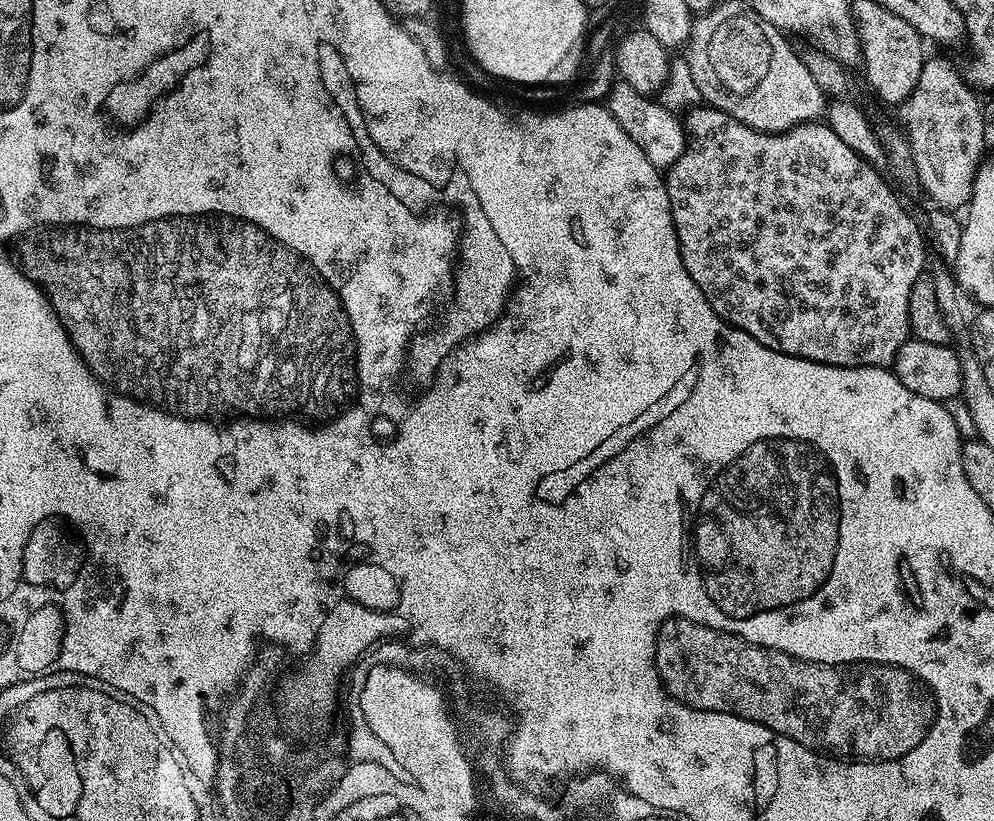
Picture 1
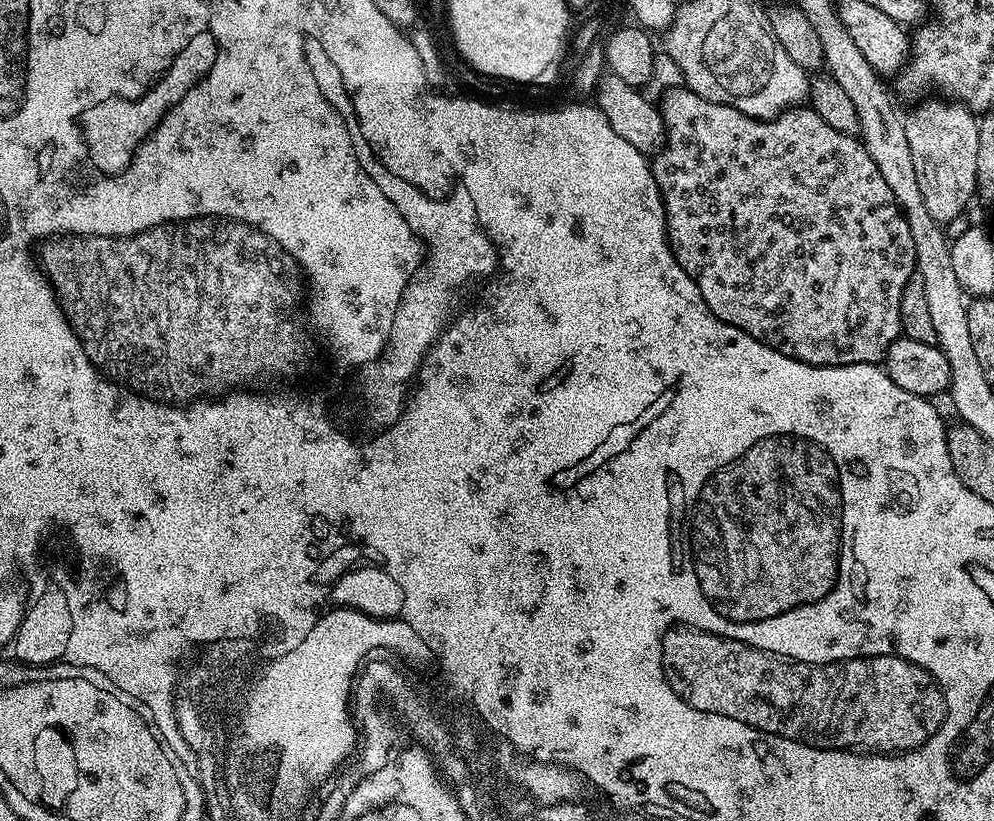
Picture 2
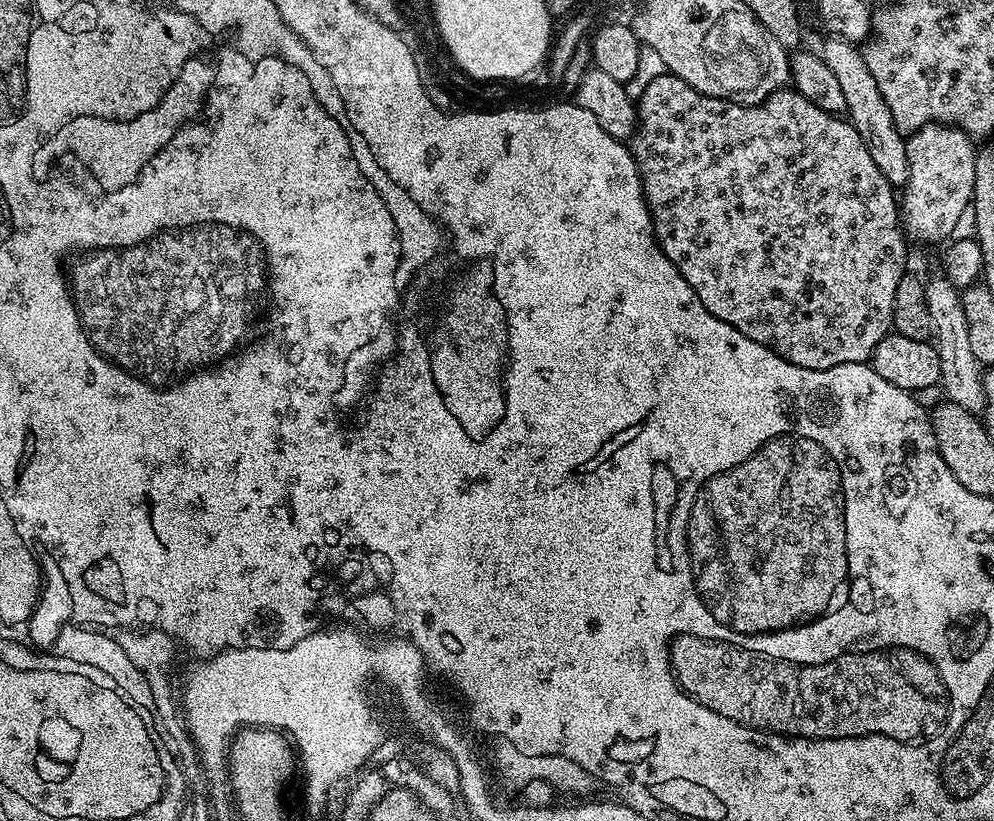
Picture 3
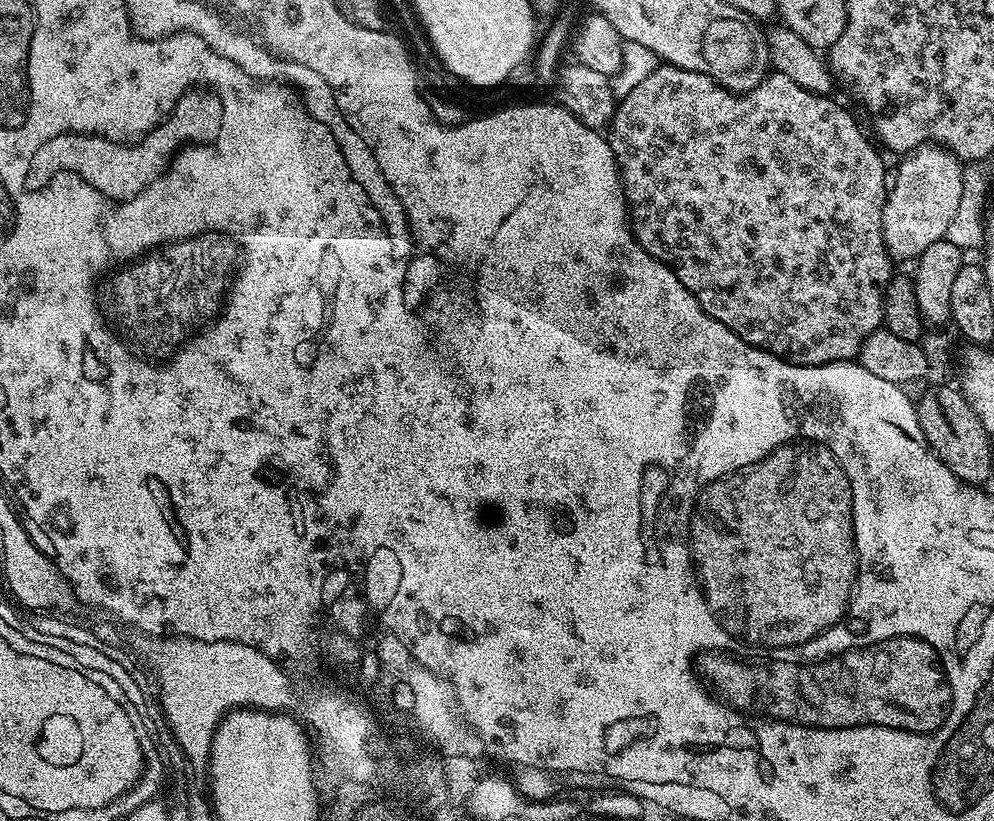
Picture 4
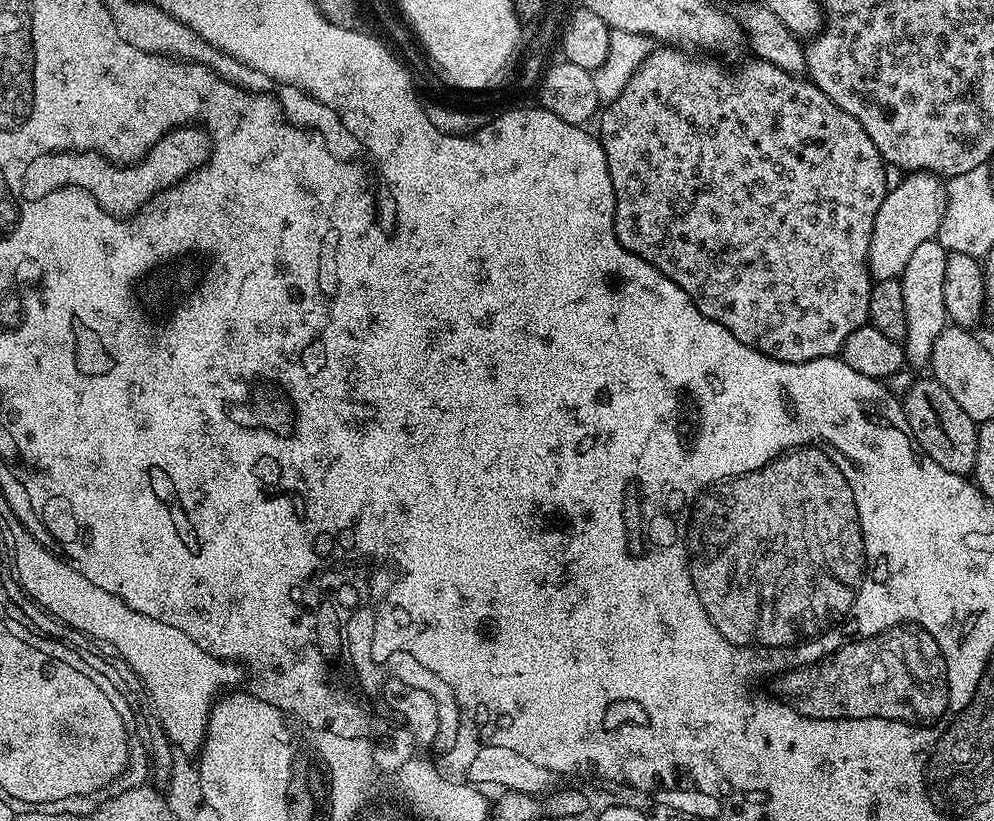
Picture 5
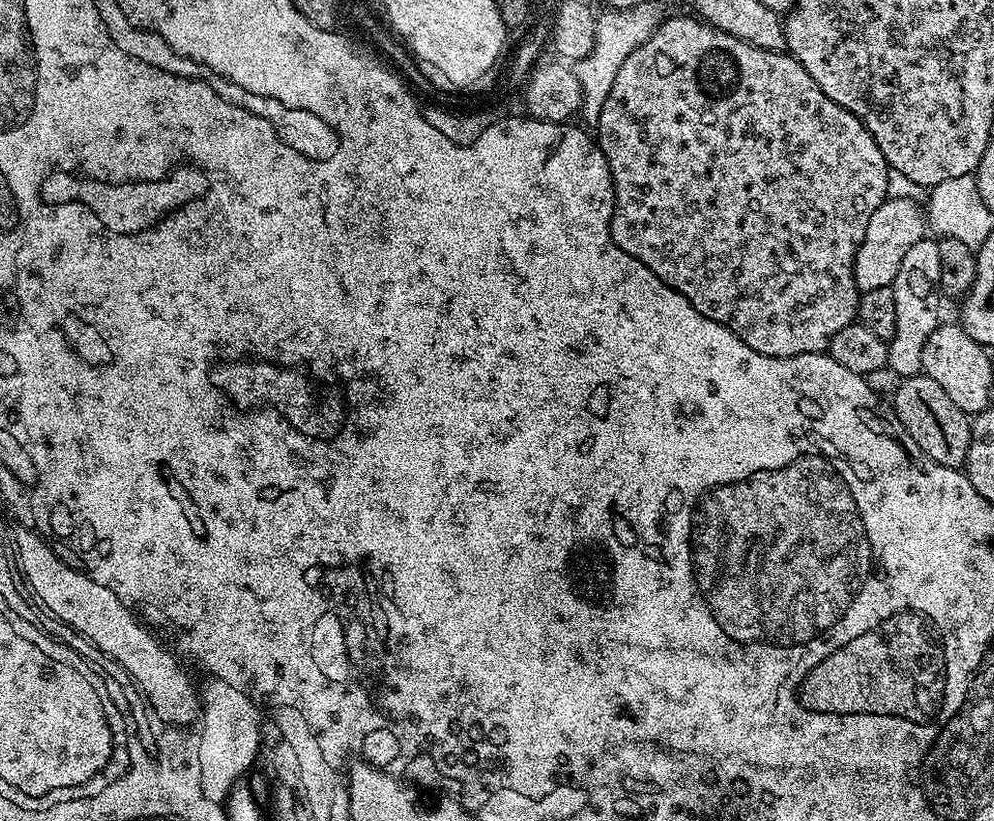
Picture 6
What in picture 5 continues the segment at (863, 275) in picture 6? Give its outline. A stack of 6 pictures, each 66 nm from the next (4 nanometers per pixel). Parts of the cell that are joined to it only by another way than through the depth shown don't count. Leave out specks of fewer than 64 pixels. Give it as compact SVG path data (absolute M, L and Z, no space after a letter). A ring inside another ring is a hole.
M913 172L903 177L901 184L893 183L884 196L882 206L874 218L874 230L868 251L868 270L873 281L895 280L904 273L910 254L922 246L922 242L936 239L936 231L946 210L948 189L941 177L931 172Z

